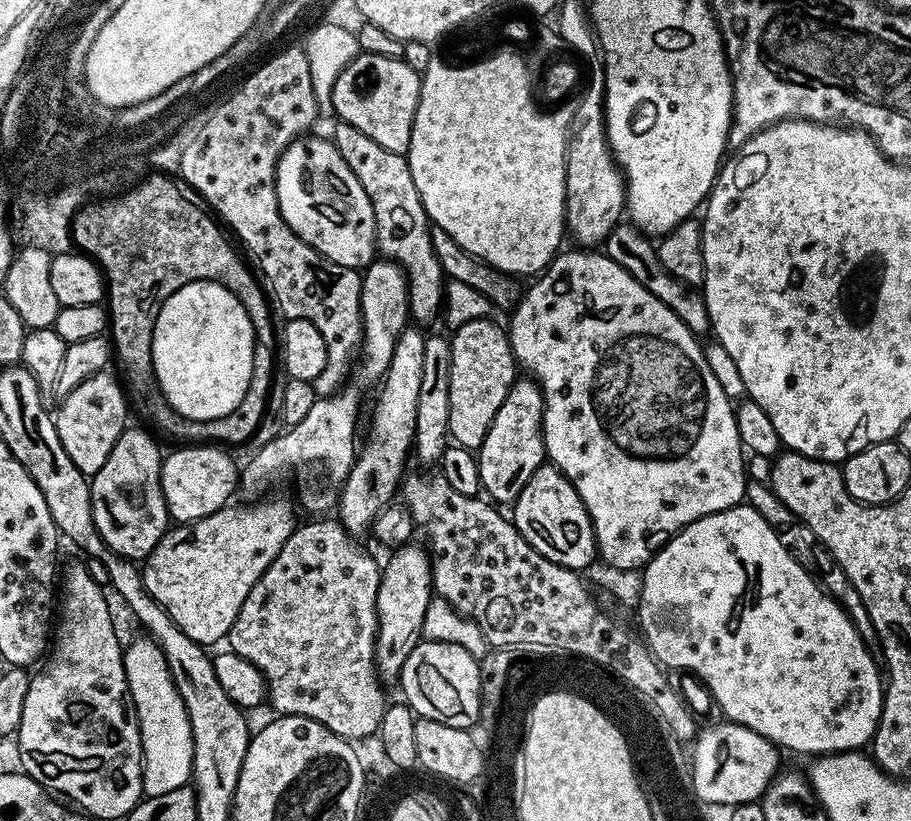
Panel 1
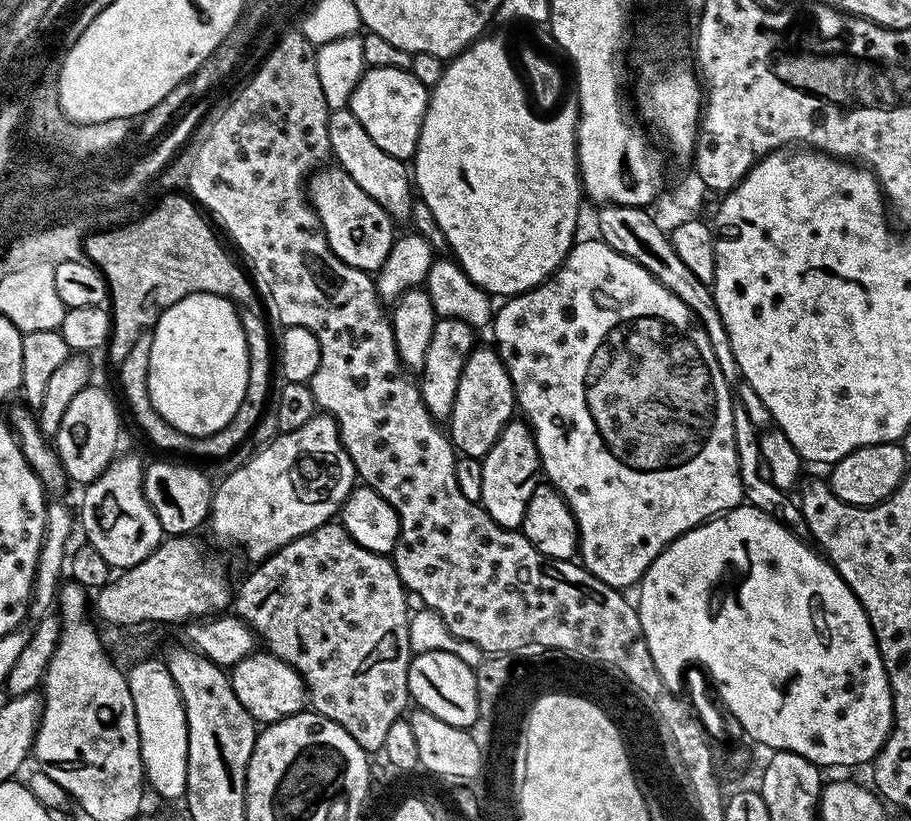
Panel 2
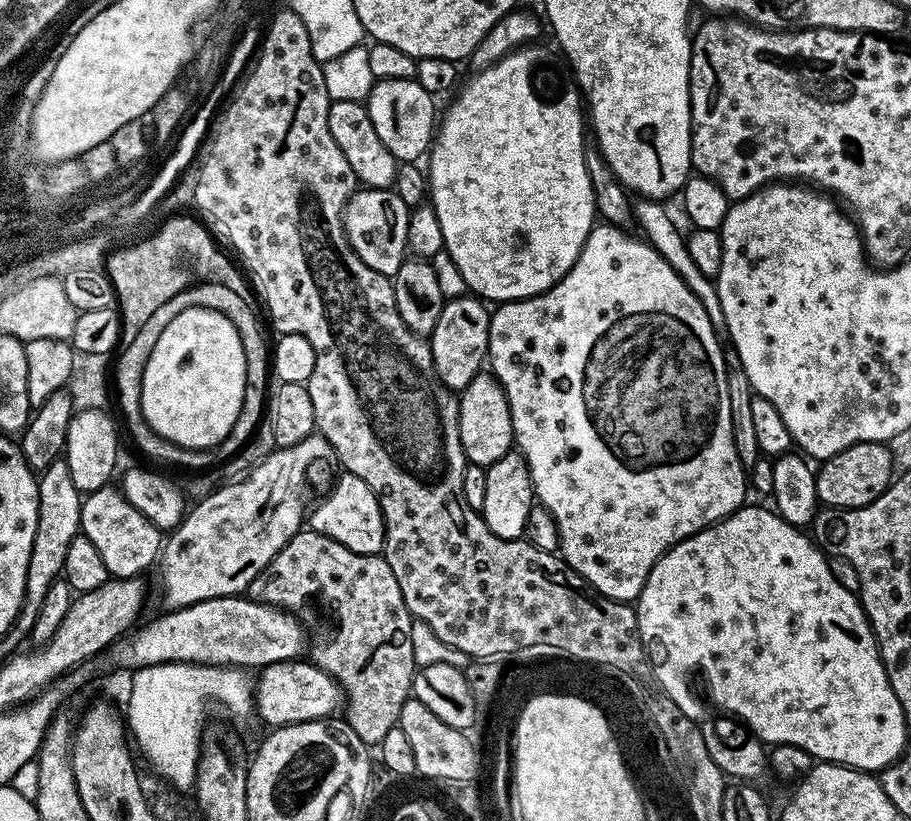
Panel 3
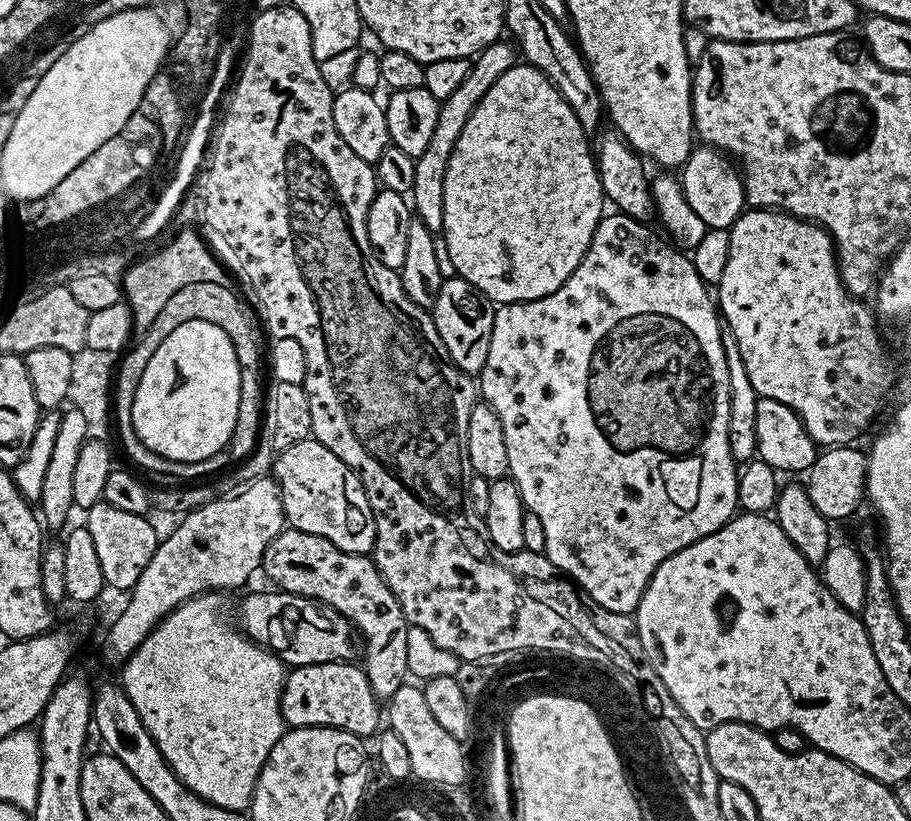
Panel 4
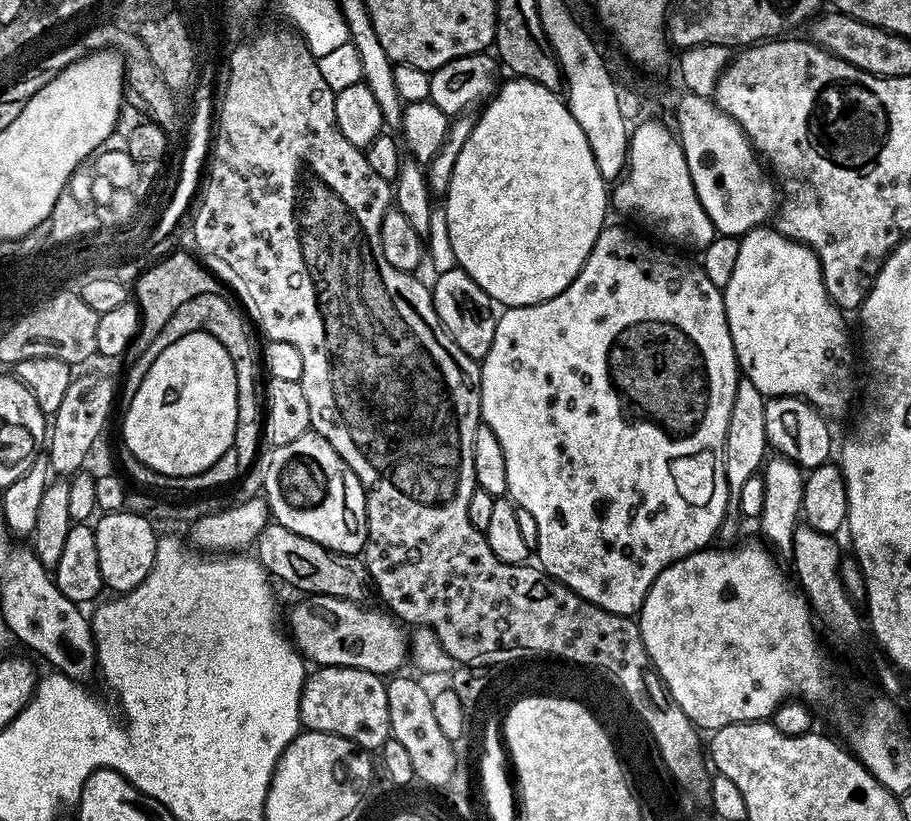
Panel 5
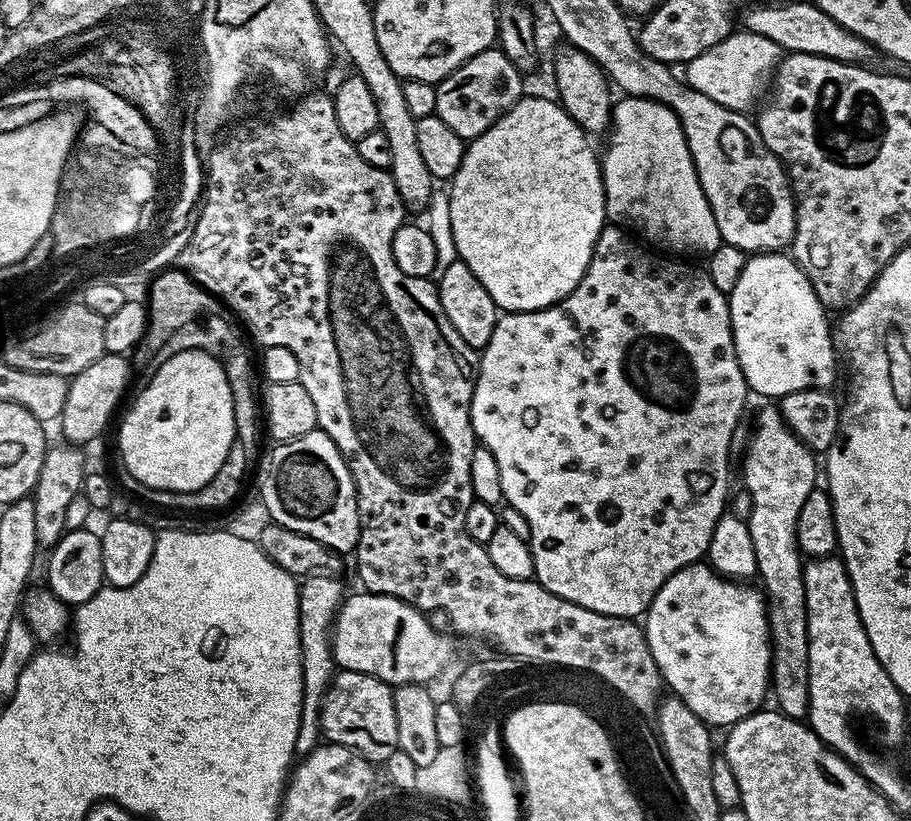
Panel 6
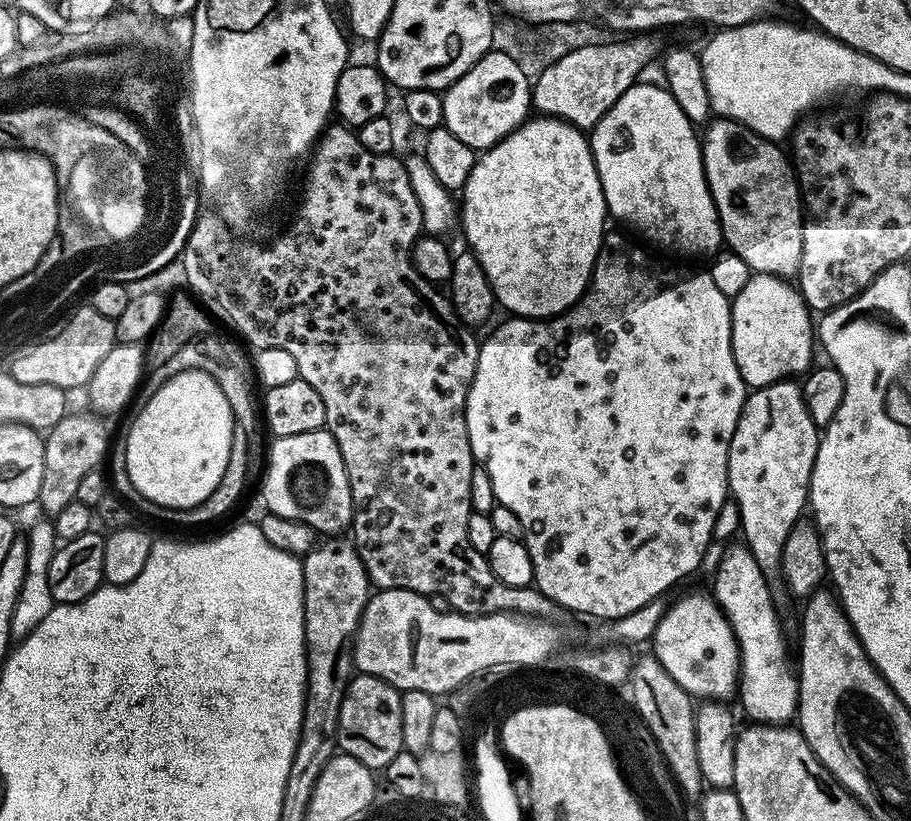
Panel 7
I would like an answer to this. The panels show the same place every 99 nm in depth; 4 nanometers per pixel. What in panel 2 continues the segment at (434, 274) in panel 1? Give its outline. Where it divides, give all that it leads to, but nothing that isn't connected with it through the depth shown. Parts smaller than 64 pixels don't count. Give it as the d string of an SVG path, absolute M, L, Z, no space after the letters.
M349 107L329 111L326 134L330 134L331 159L340 169L346 174L350 174L350 178L354 178L354 182L358 182L358 186L362 186L362 190L366 190L366 194L370 194L370 198L374 198L374 202L378 202L380 208L392 216L393 221L407 221L414 201L414 180L410 175L409 165L403 160L386 154L386 150L382 150L382 146L378 146L378 142L374 142L374 138L370 138L370 134L366 134L362 122L358 122L358 118L354 118L352 109Z

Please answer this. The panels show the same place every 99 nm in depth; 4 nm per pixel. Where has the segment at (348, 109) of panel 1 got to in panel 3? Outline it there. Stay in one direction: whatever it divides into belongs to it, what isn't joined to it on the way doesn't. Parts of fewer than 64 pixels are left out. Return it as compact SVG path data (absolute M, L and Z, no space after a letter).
M377 80L369 93L366 103L370 122L374 122L374 131L378 138L382 138L382 146L394 154L397 162L416 162L429 151L430 145L434 139L434 129L438 124L438 108L433 93L422 90L422 86L417 80Z

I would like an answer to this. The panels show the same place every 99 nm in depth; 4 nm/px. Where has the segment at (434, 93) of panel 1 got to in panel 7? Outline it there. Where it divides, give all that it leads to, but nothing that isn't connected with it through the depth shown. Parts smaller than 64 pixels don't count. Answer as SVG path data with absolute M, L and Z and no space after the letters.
M537 115L525 120L494 147L477 155L463 196L458 220L462 228L464 224L467 247L478 258L482 270L486 270L499 307L501 304L516 318L551 318L575 306L592 279L592 267L606 235L602 186L589 137L581 129L553 116Z

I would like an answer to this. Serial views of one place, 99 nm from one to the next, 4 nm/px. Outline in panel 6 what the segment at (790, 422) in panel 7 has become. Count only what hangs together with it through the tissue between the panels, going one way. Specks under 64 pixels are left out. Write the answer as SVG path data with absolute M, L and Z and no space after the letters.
M776 406L764 408L757 414L756 429L751 429L742 455L742 488L748 492L752 503L752 512L746 523L750 538L754 538L754 558L758 558L758 584L768 606L768 633L772 641L772 698L775 698L775 707L784 716L802 720L808 715L810 642L806 622L805 561L800 547L796 545L796 527L798 513L806 503L806 497L818 484L818 460L789 430Z

